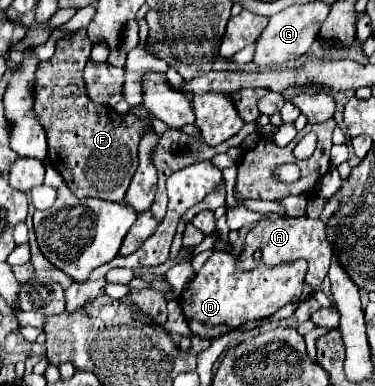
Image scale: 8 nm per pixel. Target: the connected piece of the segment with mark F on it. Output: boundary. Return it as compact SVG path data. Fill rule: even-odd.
M78 30L78 34L72 40L60 40L56 44L56 52L50 60L40 62L36 68L36 86L34 86L34 112L38 116L38 122L44 126L48 136L48 152L52 166L62 174L66 186L72 190L76 198L102 198L112 202L122 202L124 194L130 186L130 180L138 166L138 142L140 134L148 126L152 126L150 120L142 120L128 114L118 114L112 108L104 104L96 104L86 94L82 70L90 56L92 44L88 42L86 30Z

